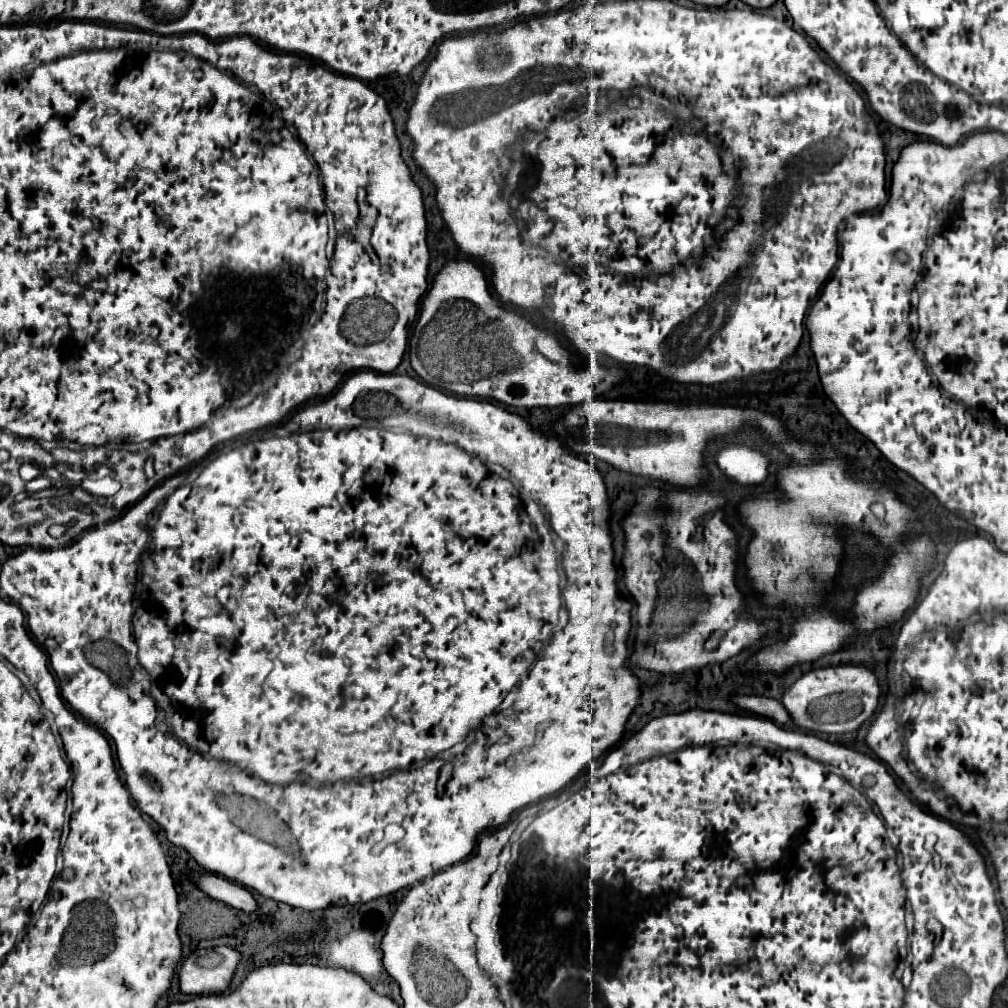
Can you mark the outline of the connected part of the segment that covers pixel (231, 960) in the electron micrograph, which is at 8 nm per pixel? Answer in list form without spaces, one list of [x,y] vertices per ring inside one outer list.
[[[232,947],[198,949],[184,959],[178,977],[182,993],[222,993],[230,987],[232,975],[240,963],[240,951]]]

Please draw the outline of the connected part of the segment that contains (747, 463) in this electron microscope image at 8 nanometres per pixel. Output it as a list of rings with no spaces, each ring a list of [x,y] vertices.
[[[728,445],[716,453],[716,463],[724,475],[740,485],[760,485],[768,475],[768,459],[756,449]]]

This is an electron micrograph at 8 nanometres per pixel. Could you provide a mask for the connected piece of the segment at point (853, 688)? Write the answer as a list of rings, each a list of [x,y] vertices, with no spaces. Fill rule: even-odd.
[[[838,665],[804,673],[786,691],[782,703],[800,729],[808,729],[812,733],[850,733],[874,715],[880,693],[882,689],[878,685],[878,677],[870,669],[858,665]]]

